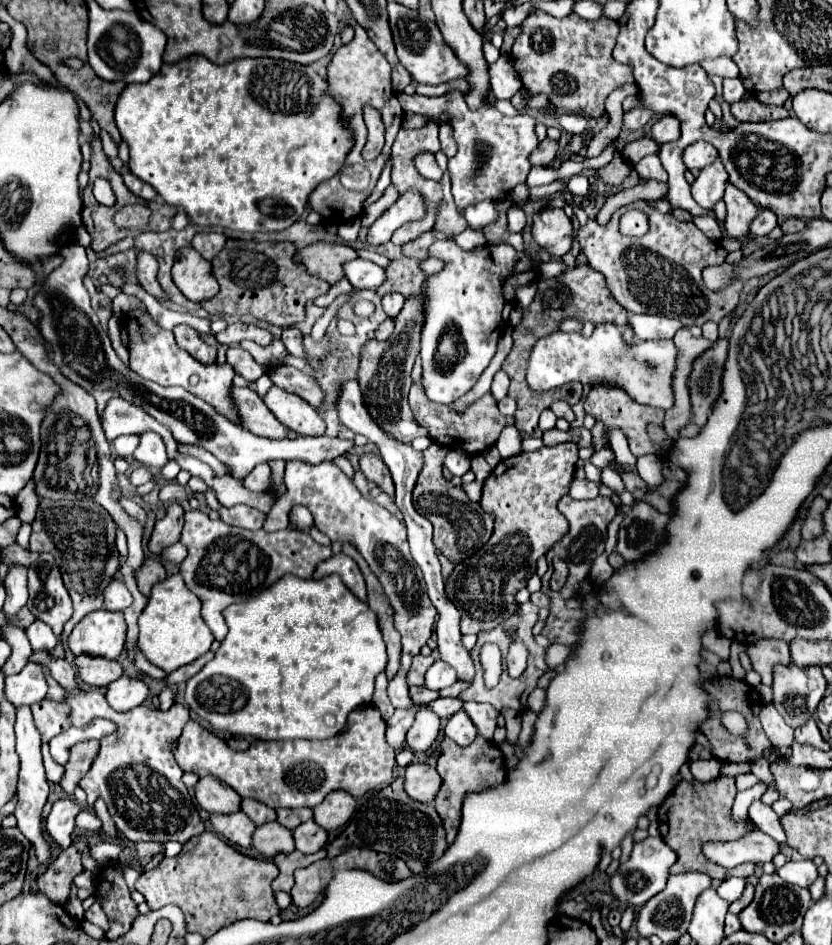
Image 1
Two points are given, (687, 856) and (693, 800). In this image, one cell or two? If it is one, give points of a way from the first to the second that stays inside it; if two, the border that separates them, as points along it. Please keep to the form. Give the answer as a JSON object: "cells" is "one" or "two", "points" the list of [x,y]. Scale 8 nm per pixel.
{"cells":"one","points":[[683,827]]}

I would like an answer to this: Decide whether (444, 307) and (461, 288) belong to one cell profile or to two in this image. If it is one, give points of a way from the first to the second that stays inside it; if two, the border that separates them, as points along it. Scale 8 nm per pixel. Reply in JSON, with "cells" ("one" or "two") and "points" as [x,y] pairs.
{"cells":"one","points":[[445,290]]}

